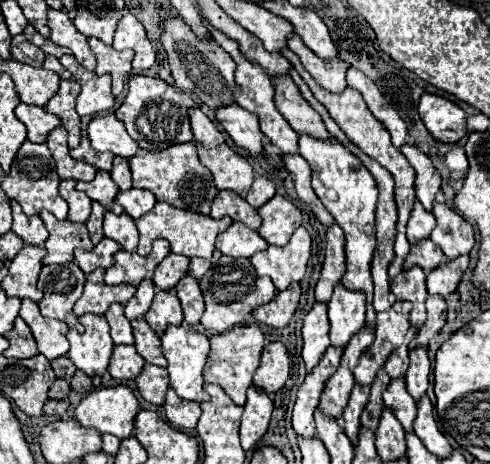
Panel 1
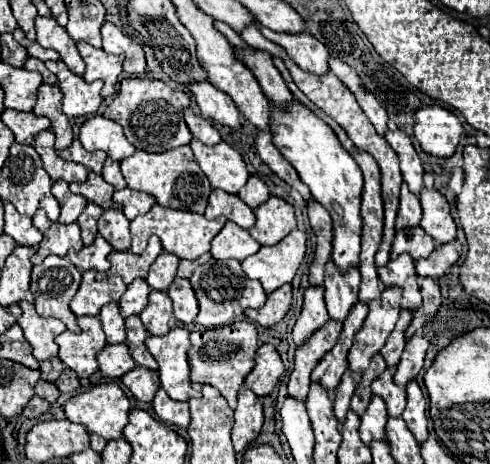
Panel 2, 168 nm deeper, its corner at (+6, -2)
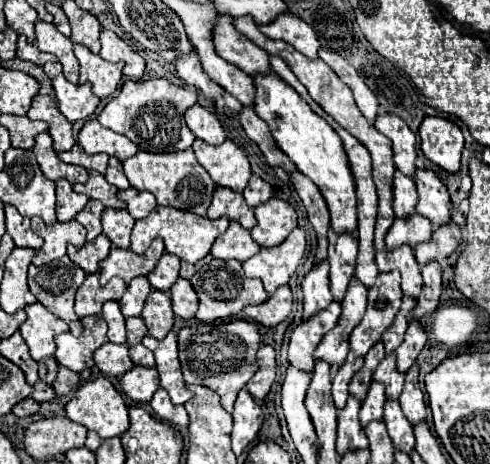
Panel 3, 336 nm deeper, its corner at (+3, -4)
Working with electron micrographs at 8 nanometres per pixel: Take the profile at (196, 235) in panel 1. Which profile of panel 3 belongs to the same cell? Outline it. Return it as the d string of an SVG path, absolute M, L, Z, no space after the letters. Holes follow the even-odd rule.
M157 206L147 218L141 218L135 222L133 234L131 234L131 250L135 254L143 254L151 240L155 240L157 236L165 240L165 250L169 254L179 256L185 262L195 264L197 260L205 258L215 242L217 236L221 236L229 226L227 218L217 218L217 220L209 220L203 216L197 216L193 212L185 212L185 210L177 210L177 208L169 208L169 206Z

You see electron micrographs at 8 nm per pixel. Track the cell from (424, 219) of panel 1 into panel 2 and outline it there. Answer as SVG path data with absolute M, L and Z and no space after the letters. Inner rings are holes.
M402 184L400 192L400 210L396 216L396 230L404 230L408 226L418 226L422 218L422 206L418 196L414 196L406 184Z

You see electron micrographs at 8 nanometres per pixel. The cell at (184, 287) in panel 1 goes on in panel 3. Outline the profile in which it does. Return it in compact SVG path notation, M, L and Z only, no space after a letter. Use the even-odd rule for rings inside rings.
M179 278L173 288L171 288L171 302L173 302L173 312L175 316L181 316L185 320L193 318L197 312L197 292L193 290L191 282L185 278Z

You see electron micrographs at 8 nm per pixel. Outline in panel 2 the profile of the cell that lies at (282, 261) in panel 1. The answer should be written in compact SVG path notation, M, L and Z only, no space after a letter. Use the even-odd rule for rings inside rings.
M292 230L276 246L260 248L256 254L248 256L242 262L242 268L248 278L260 280L264 290L270 294L282 284L292 282L298 266L306 254L306 236L300 230Z

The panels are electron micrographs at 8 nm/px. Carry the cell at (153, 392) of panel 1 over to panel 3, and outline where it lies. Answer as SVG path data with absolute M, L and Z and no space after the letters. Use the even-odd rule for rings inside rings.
M133 366L121 376L123 392L135 402L149 402L155 390L159 388L159 376L155 368Z

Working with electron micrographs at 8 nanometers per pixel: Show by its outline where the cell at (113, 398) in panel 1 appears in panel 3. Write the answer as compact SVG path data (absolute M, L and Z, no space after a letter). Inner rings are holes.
M103 376L89 380L81 388L77 388L73 398L65 404L65 412L67 412L69 420L83 424L87 430L95 430L101 436L101 440L121 436L129 426L129 414L127 414L127 404L123 400L123 396Z

